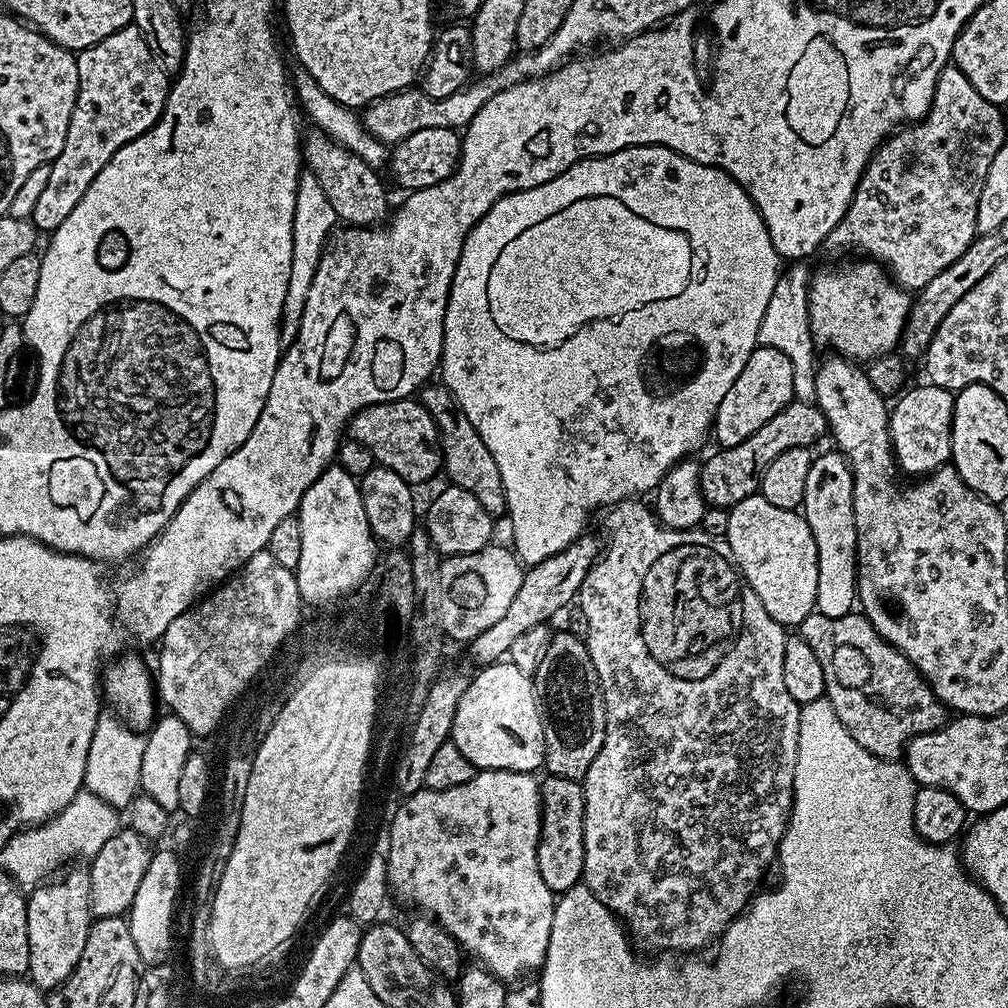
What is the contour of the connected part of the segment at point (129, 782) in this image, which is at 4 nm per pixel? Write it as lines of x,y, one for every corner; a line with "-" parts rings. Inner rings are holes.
101,715
94,726
94,738
90,738
90,750
86,754
84,788
117,810
127,809
128,803
140,792
144,741
145,737
137,729
115,715

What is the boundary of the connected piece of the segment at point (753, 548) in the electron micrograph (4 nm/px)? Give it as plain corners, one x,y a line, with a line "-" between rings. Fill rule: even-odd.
760,493
751,495
729,509
730,518
725,540
731,550
732,560
751,589
758,594
766,612
785,628
796,628
815,611
818,584
817,546
813,531
804,516
795,509
773,506

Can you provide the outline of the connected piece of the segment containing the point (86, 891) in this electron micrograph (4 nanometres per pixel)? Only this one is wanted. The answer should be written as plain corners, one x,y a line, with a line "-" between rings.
84,866
71,868
63,873
65,876
61,880
41,883
31,889
27,897
26,938
30,942
27,975
41,990
59,988
66,978
70,978
74,966
78,966
78,958
82,958
82,949
92,929
94,917
90,906
90,874

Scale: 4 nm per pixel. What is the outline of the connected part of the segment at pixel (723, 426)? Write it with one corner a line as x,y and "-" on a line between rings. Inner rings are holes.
756,347
746,358
746,366
742,366
742,374
734,378
734,386
722,398
722,406
718,406
718,414
714,425
714,440
720,448
738,446
738,442
746,442
754,430
766,426
778,410
792,403
794,396
794,369
786,354
780,350

